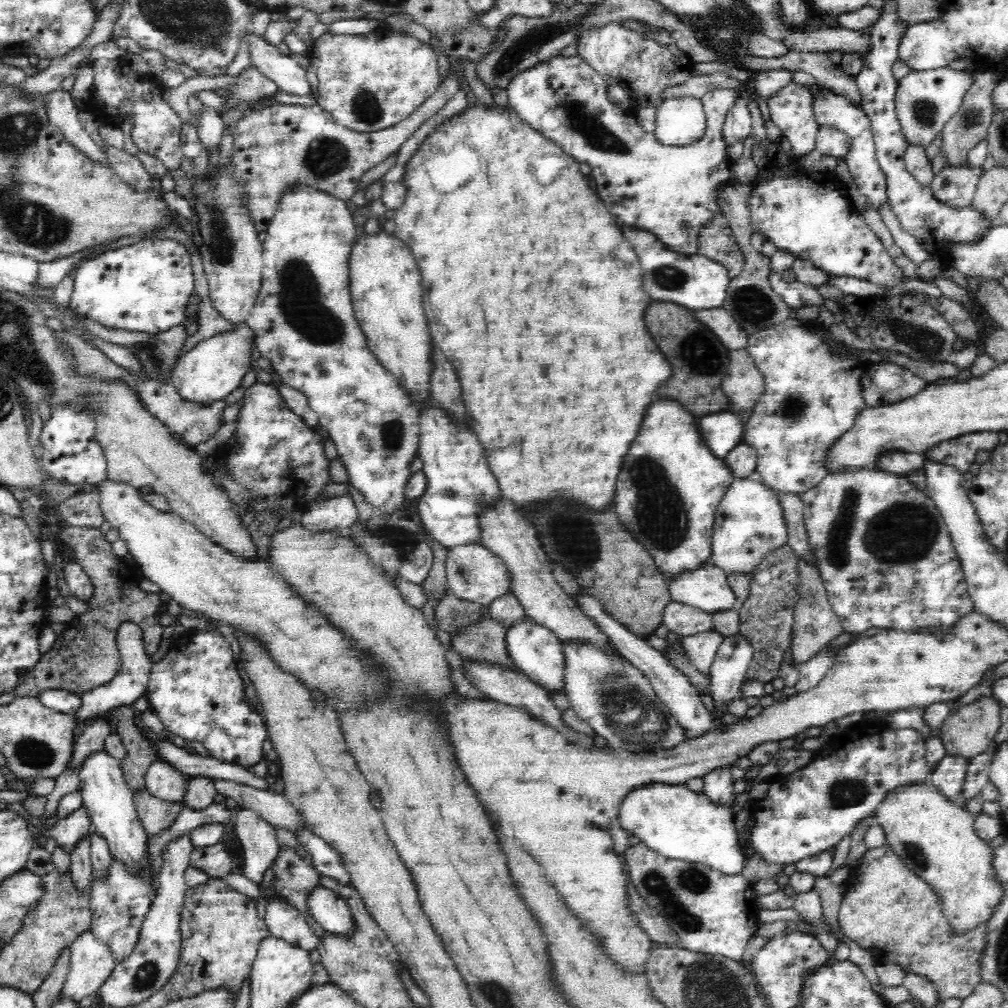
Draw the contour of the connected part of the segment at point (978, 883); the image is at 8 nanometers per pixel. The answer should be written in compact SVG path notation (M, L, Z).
M923 783L890 790L876 808L874 819L884 831L885 844L903 860L906 868L924 880L939 896L941 912L947 918L953 932L967 932L991 918L996 904L999 904L1002 898L1004 885L997 881L996 873L993 872L994 845L989 845L976 834L976 818L970 812L946 798L934 784Z

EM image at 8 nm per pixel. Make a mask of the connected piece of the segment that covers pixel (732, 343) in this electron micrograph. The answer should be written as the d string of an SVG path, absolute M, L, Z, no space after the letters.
M722 308L711 310L695 311L695 316L702 324L718 336L720 342L726 346L729 351L747 348L749 335L736 323L732 316Z

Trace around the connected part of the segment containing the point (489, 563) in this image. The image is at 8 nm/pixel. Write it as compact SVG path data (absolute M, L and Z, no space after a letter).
M470 543L449 548L445 570L447 572L449 590L458 599L464 599L470 601L470 603L480 603L484 608L492 604L494 599L512 593L512 579L509 576L505 562L491 550L480 544Z

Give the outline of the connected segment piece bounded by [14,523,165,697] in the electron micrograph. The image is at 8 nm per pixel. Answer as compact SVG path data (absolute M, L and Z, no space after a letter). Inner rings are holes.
M64 523L60 540L72 548L74 560L85 570L94 592L83 601L83 612L75 613L70 621L64 623L64 629L57 634L51 649L40 654L38 662L19 675L14 691L18 697L38 697L40 692L52 688L68 690L81 697L93 688L108 684L120 668L117 632L123 622L134 623L142 629L145 650L150 656L160 646L163 627L158 620L165 598L141 589L140 577L124 564L122 557L112 553L112 543L100 528Z

